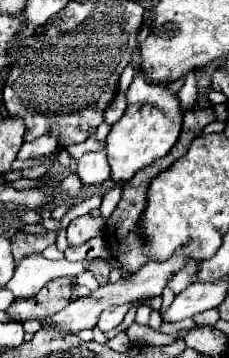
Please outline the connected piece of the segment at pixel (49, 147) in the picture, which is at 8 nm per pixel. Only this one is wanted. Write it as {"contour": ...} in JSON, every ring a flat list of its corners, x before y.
{"contour":[[43,134,39,138,35,138,33,142,25,142,23,148,19,150,17,158,19,160,27,160,27,158,39,158,45,154,57,154,61,150,59,138,51,136,51,134]]}

